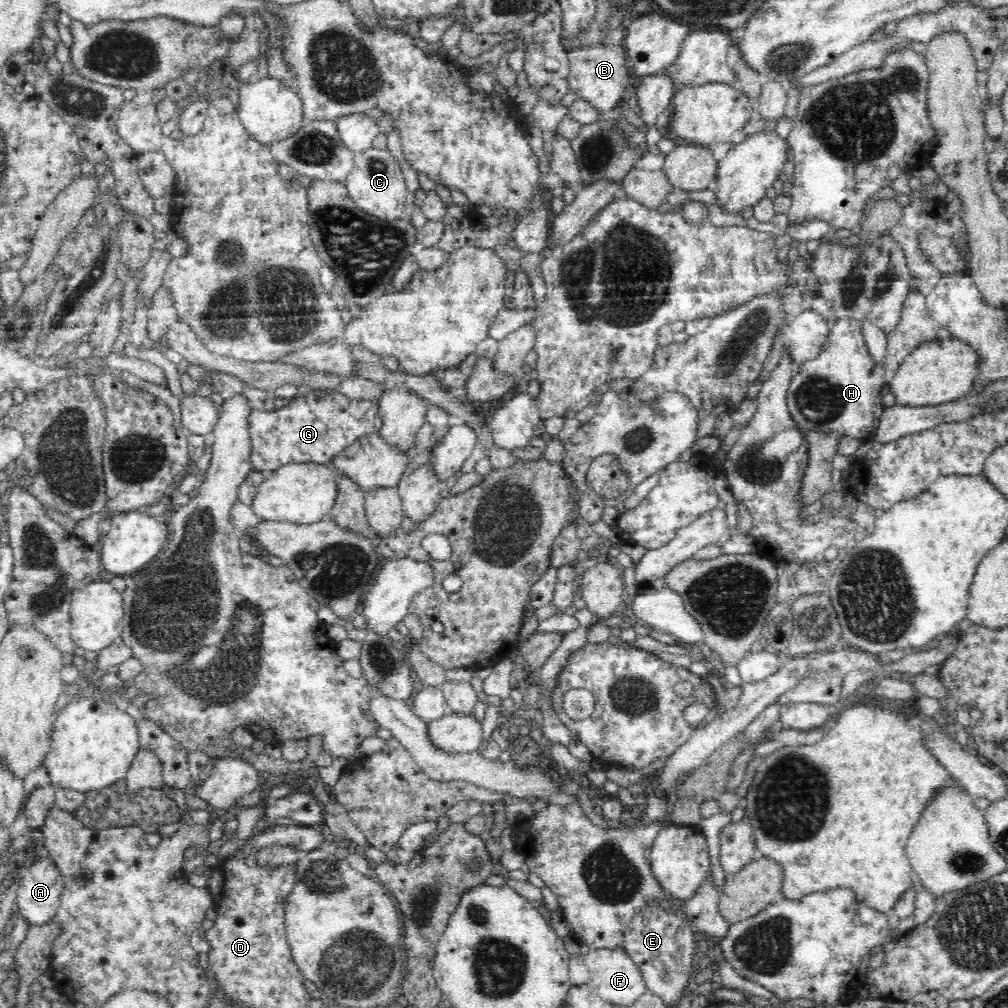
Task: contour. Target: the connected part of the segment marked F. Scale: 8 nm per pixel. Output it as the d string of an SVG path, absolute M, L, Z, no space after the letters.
M610 948L591 949L582 957L589 970L590 984L602 1000L627 1007L634 1004L647 991L640 969L629 958L626 951Z

